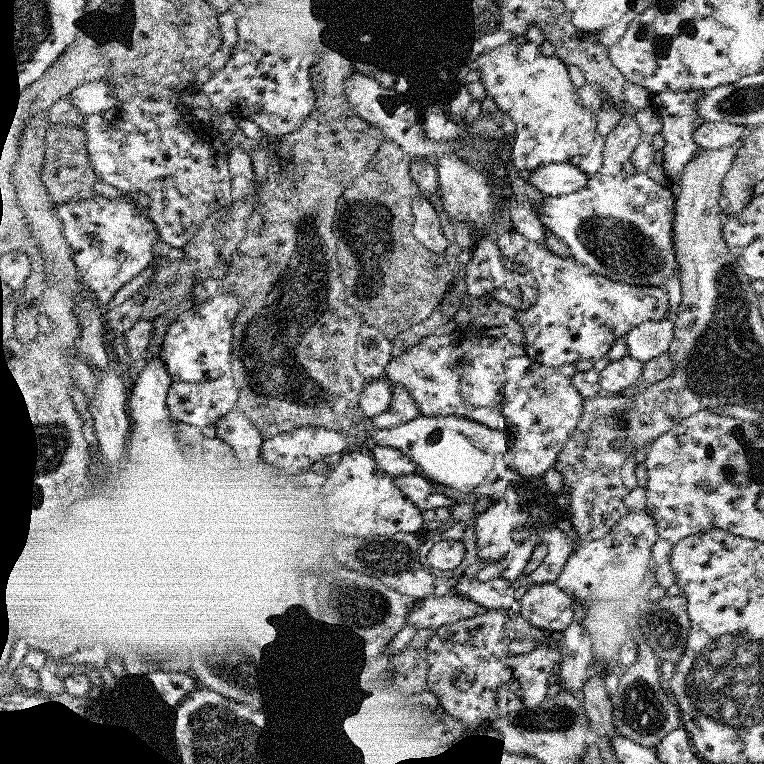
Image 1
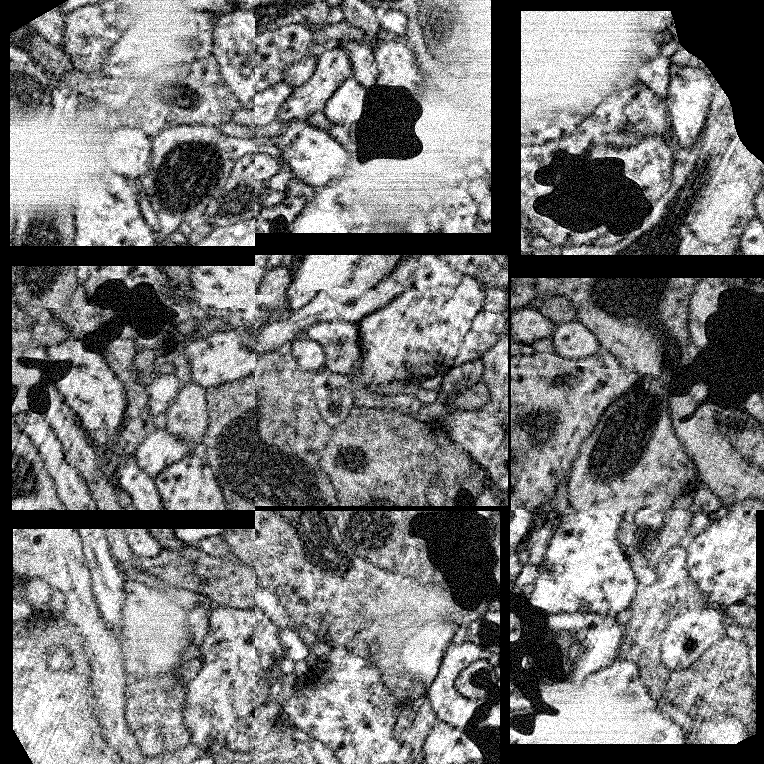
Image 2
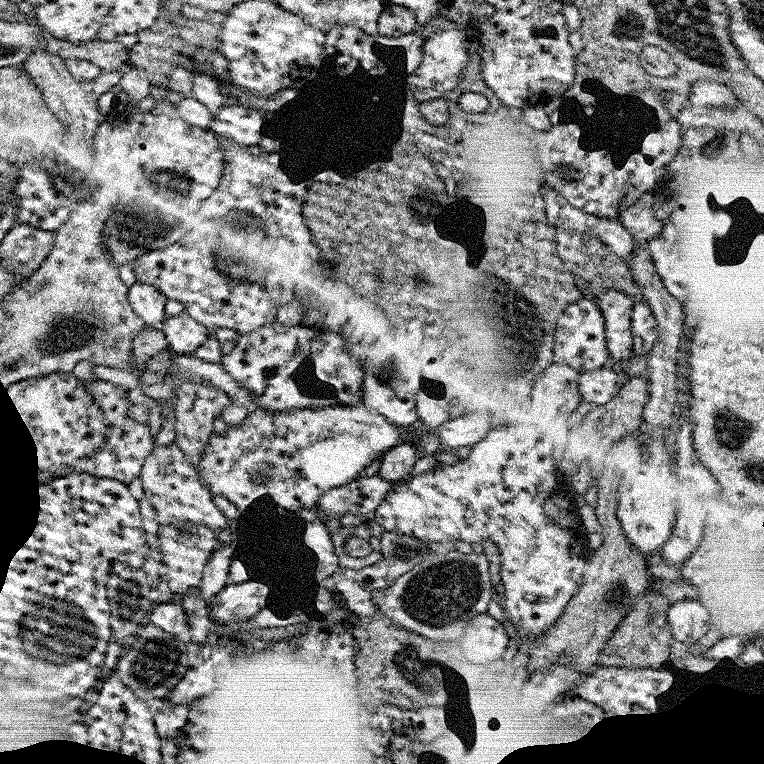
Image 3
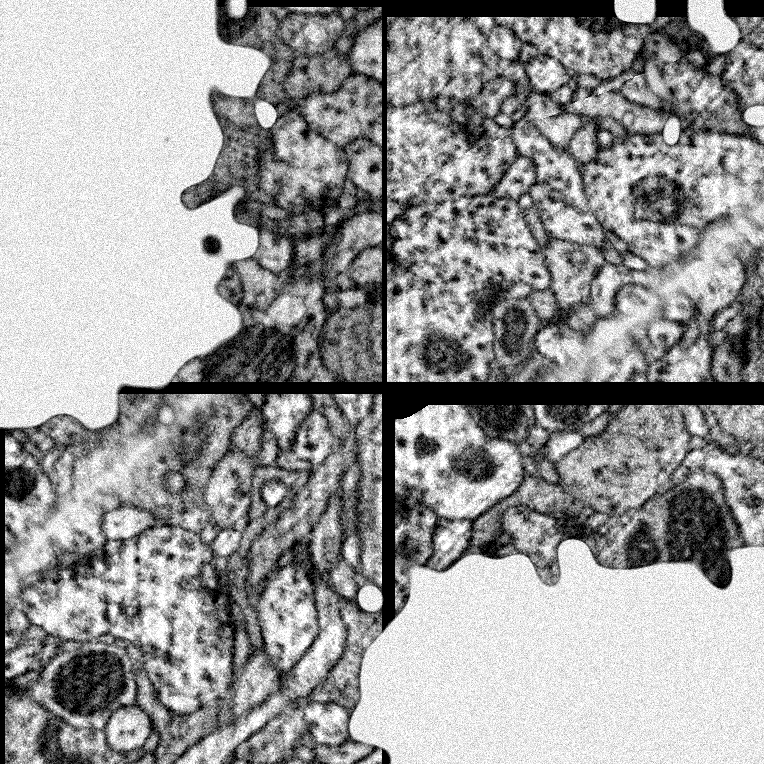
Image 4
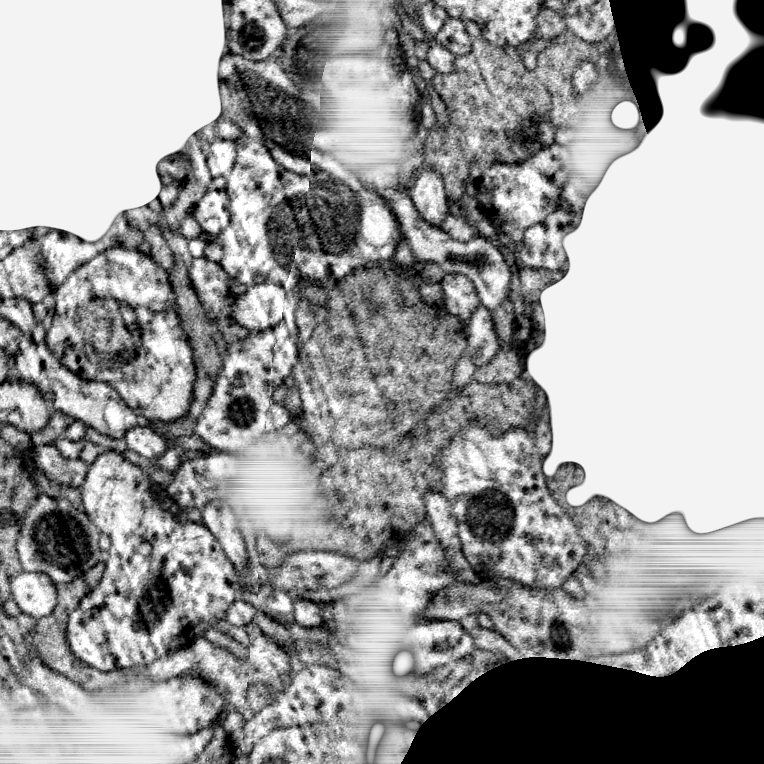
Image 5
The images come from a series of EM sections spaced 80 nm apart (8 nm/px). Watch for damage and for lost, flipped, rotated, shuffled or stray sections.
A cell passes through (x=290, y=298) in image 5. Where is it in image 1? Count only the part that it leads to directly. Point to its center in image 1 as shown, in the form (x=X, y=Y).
(x=402, y=409)

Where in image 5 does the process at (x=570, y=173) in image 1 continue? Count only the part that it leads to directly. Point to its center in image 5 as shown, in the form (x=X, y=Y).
(x=429, y=196)

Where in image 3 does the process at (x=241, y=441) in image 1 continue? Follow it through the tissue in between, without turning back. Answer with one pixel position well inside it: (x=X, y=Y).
(x=555, y=396)

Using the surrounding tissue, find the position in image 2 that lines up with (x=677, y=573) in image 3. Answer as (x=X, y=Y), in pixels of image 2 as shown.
(x=21, y=327)

